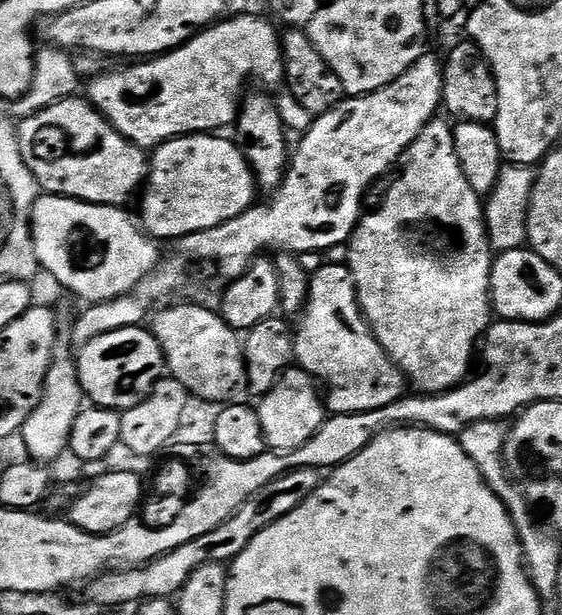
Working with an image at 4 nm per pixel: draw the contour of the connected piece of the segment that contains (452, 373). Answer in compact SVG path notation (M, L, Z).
M441 118L430 121L420 136L402 153L400 169L397 171L398 179L390 186L382 207L375 214L363 213L358 219L358 226L350 238L349 267L354 277L354 287L358 293L358 307L362 316L370 325L370 331L376 336L380 348L398 366L398 371L406 378L407 383L420 394L443 394L455 390L467 381L471 373L470 361L475 361L476 347L480 339L492 325L492 307L490 305L490 268L492 265L492 247L486 233L486 220L484 217L484 202L476 192L472 192L472 184L468 184L468 176L464 176L464 168L460 168L460 160L456 156L454 131L451 123Z

